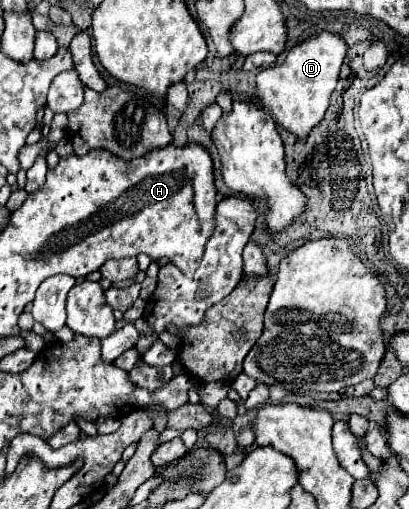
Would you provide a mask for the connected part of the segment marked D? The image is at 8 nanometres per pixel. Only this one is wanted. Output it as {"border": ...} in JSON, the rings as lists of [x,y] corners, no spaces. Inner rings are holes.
{"border":[[[320,32],[318,36],[294,46],[282,66],[270,66],[256,76],[256,98],[260,100],[264,112],[268,112],[276,124],[290,130],[298,138],[306,138],[308,132],[324,118],[344,56],[346,42],[330,32]]]}

